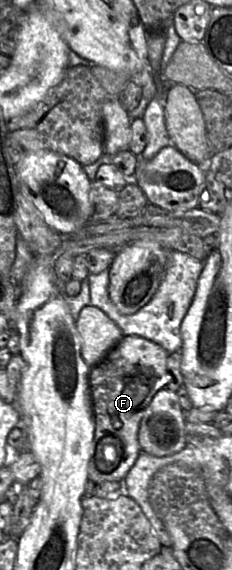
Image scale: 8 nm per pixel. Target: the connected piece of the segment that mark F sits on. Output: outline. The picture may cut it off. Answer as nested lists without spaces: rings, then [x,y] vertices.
[[[123,336],[89,372],[89,390],[95,420],[88,462],[88,479],[94,483],[123,481],[141,449],[138,432],[144,411],[154,395],[166,385],[169,353],[146,338]]]

